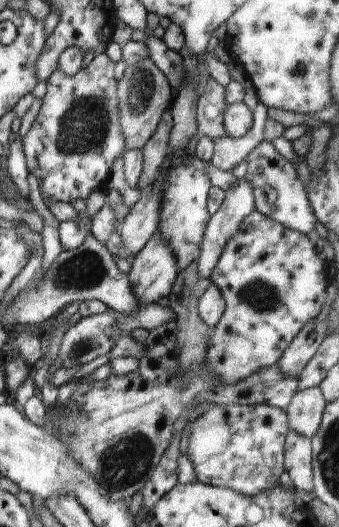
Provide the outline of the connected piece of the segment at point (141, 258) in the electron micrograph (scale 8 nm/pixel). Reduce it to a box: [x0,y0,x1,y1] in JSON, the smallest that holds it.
[127,231,179,307]

